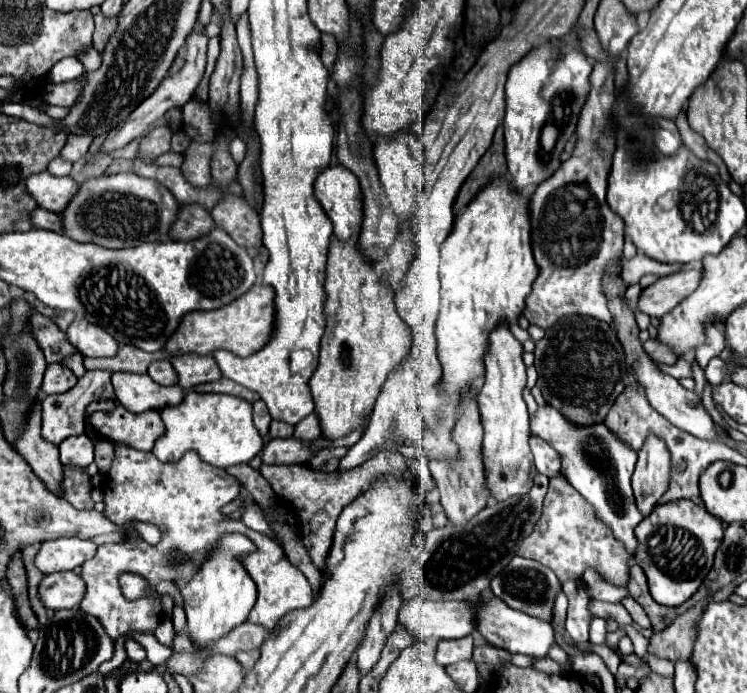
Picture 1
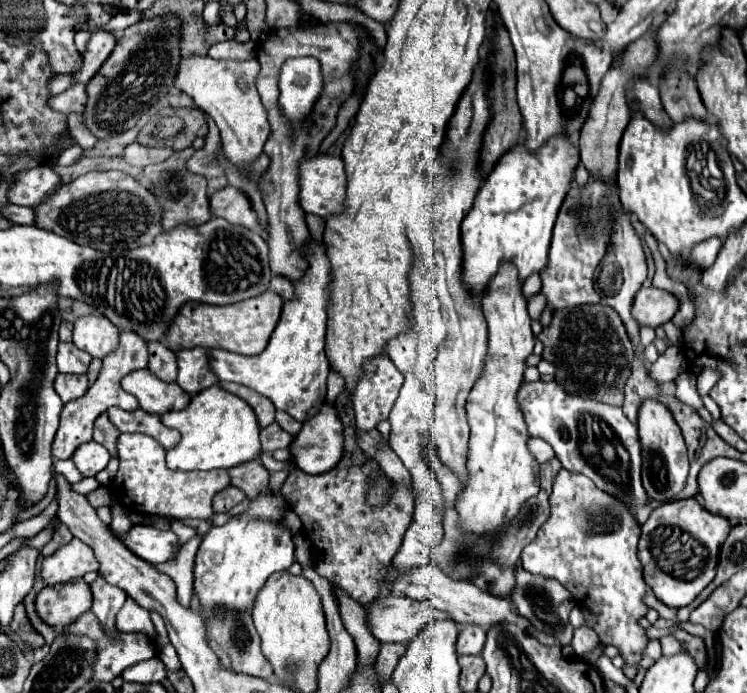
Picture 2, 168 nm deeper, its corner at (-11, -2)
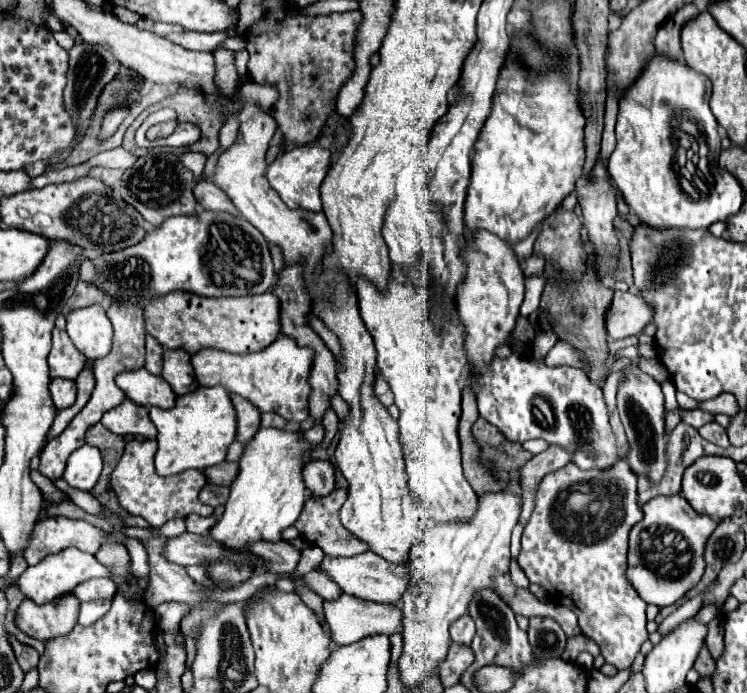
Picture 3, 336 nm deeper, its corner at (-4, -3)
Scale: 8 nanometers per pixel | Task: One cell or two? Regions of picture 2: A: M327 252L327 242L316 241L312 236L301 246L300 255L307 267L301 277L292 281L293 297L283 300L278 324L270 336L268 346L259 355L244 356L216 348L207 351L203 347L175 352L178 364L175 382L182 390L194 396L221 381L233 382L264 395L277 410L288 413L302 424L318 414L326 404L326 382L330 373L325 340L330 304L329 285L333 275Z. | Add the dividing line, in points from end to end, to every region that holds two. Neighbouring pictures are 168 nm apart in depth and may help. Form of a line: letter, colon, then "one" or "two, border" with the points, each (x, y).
A: two, border (208, 351), (210, 369), (219, 381)

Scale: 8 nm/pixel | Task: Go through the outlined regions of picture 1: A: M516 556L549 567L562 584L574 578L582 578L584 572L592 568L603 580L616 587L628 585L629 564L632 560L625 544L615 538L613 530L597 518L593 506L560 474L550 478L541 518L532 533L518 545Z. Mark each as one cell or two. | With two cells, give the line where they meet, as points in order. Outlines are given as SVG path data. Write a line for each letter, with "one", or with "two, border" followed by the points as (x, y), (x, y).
A: one

